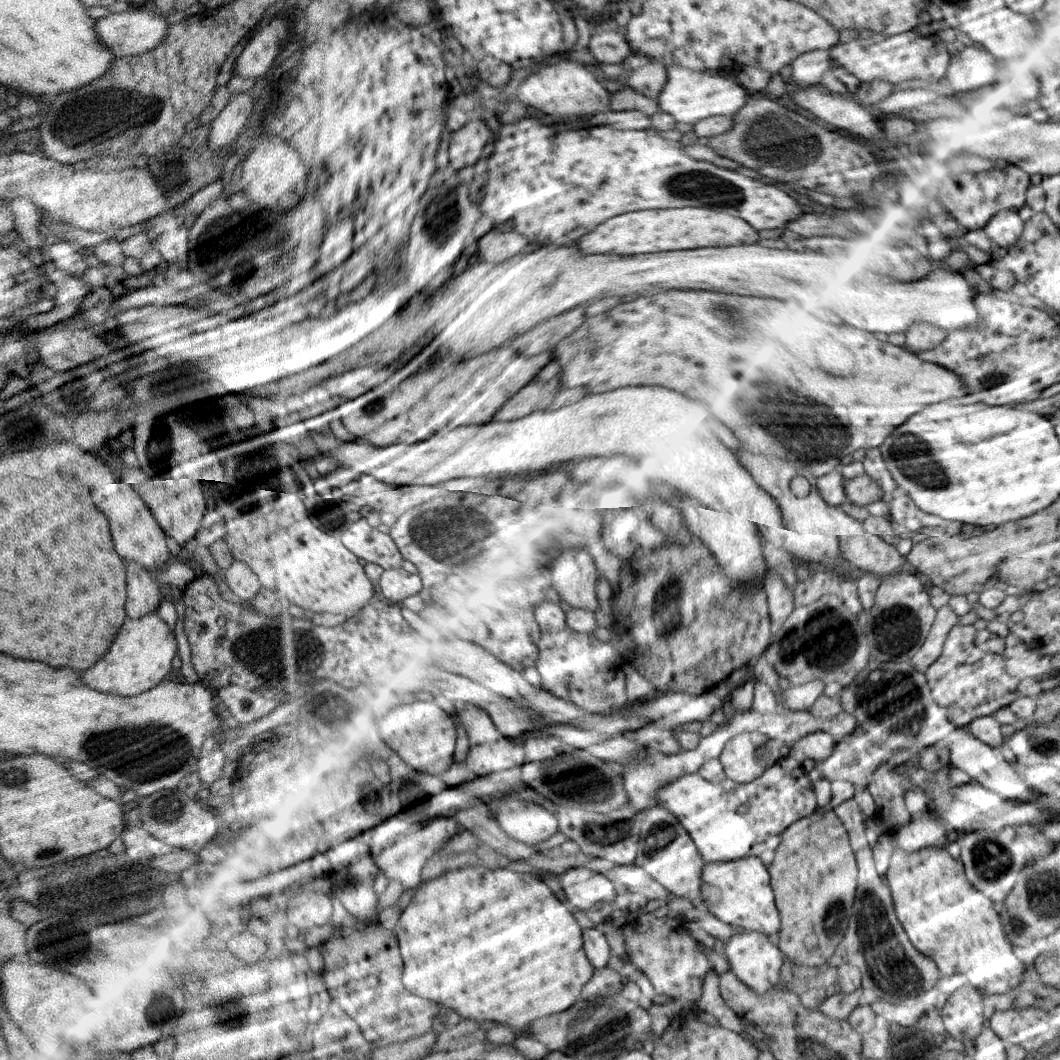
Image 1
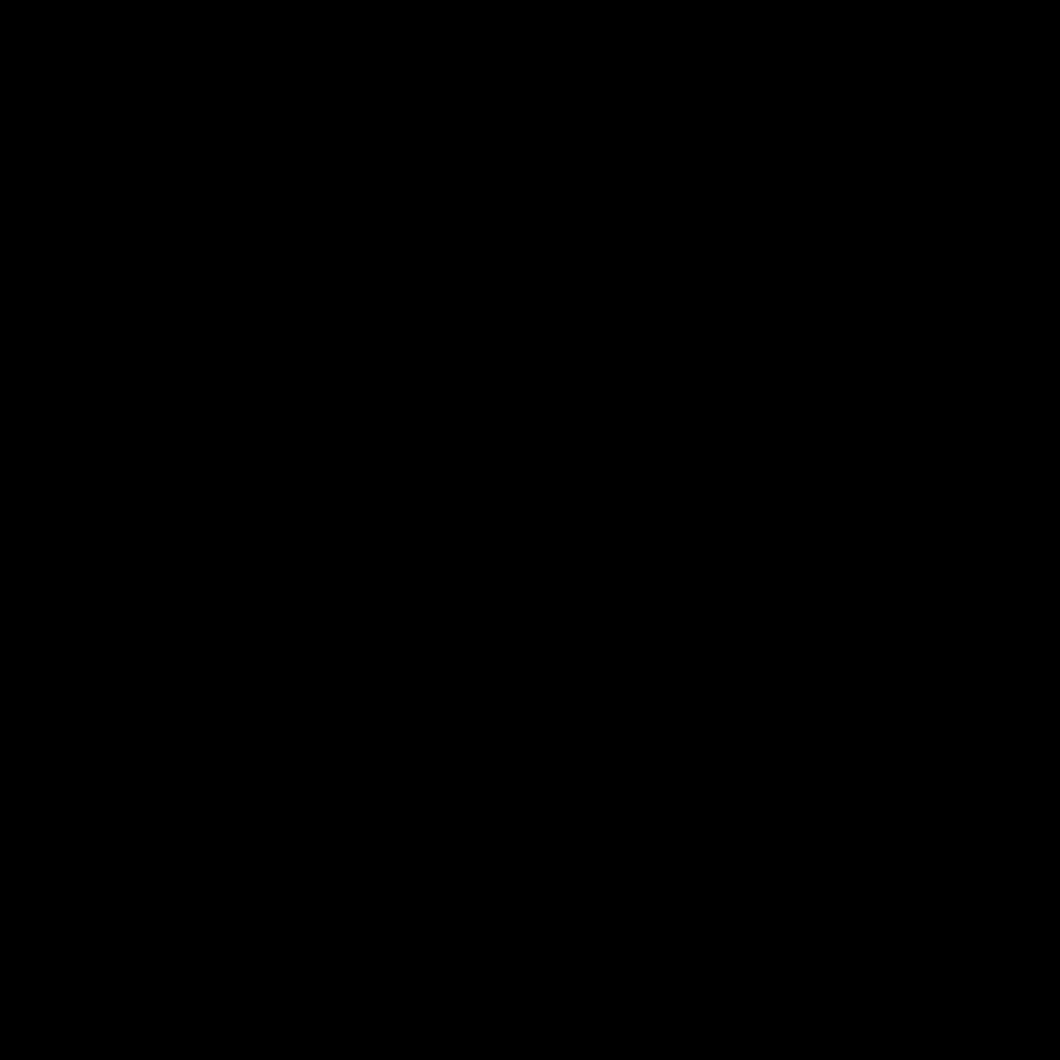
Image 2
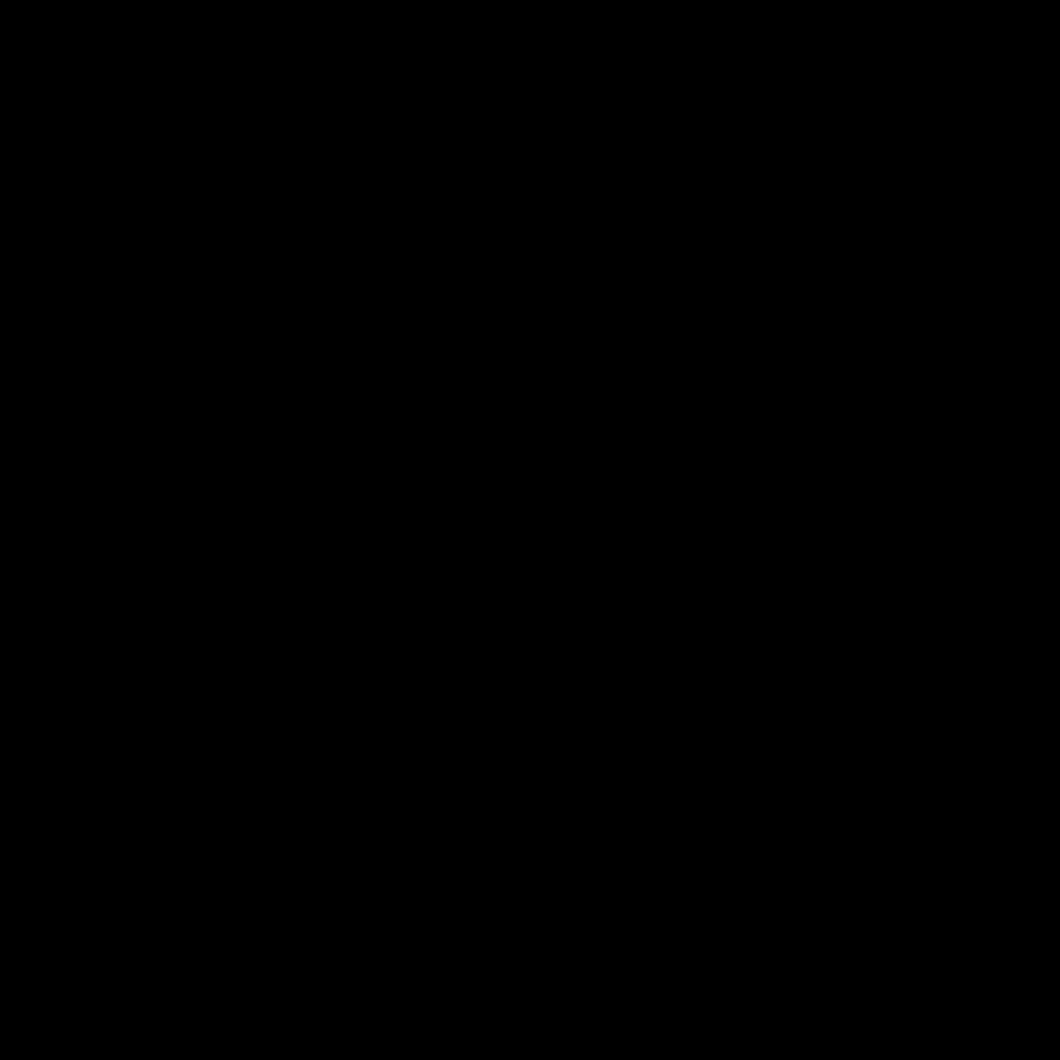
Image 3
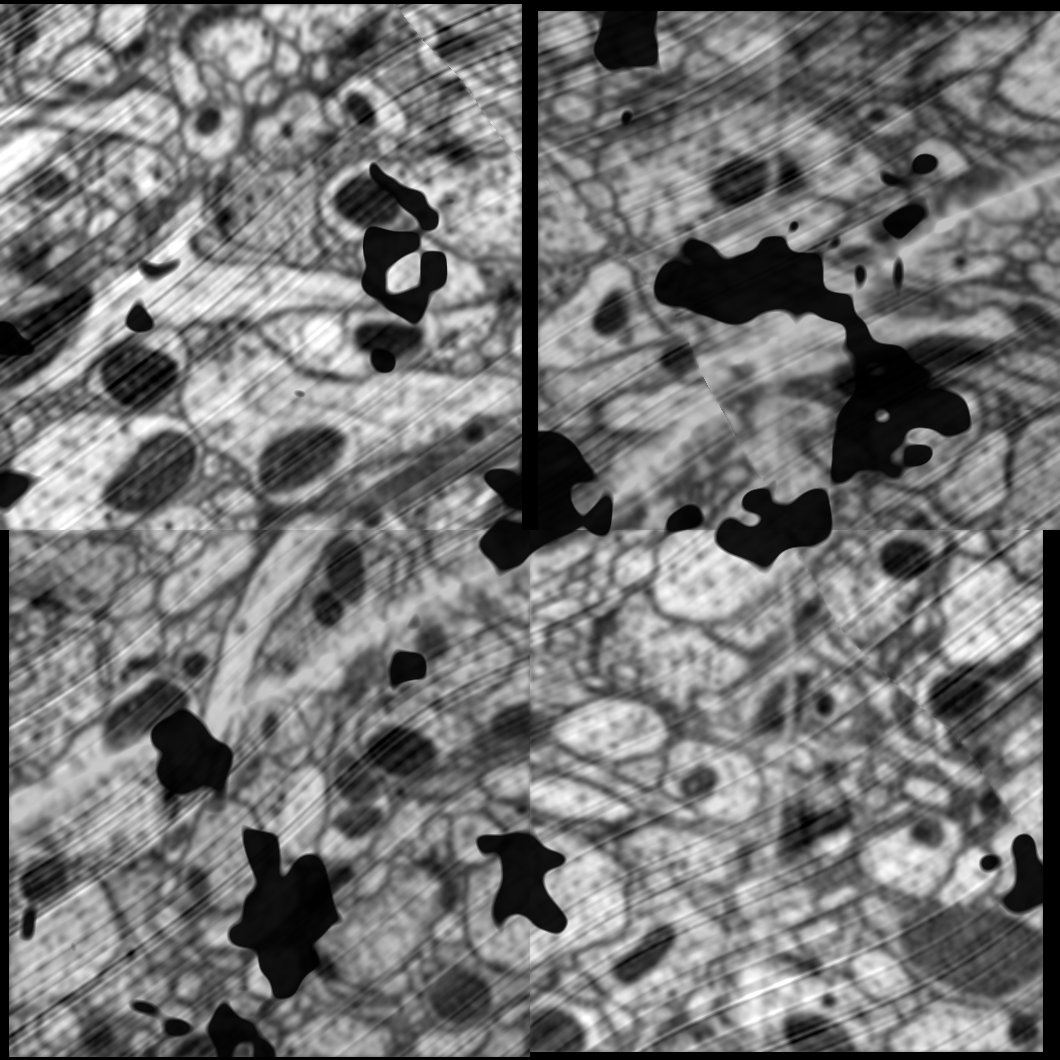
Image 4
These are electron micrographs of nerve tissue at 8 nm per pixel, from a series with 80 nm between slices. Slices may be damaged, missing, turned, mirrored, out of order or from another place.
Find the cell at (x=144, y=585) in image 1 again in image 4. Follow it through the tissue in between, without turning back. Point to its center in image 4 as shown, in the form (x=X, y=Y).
(x=970, y=534)

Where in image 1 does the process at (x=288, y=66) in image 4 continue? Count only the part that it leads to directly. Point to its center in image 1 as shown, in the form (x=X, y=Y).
(x=808, y=67)

